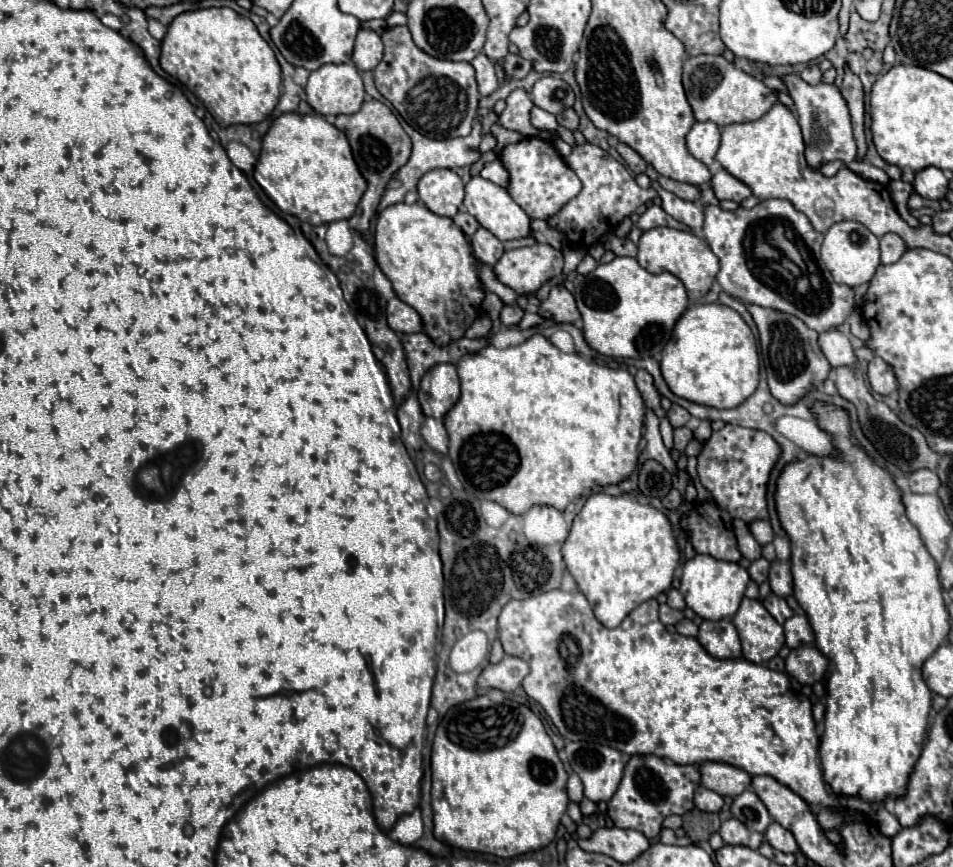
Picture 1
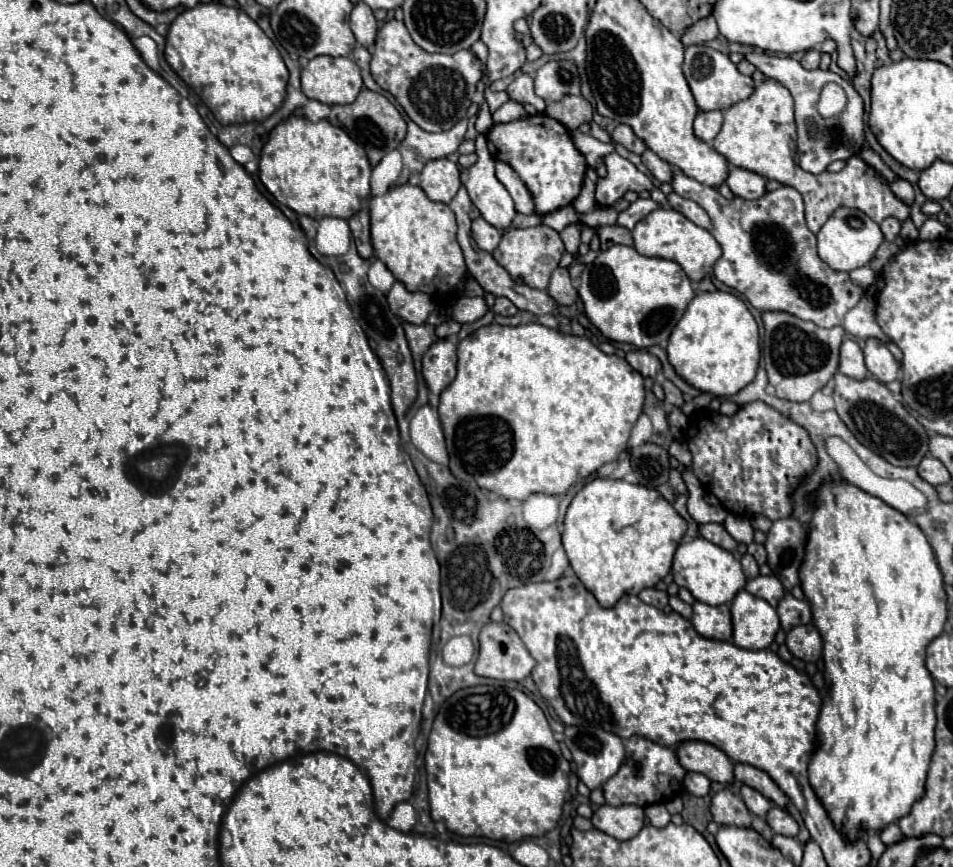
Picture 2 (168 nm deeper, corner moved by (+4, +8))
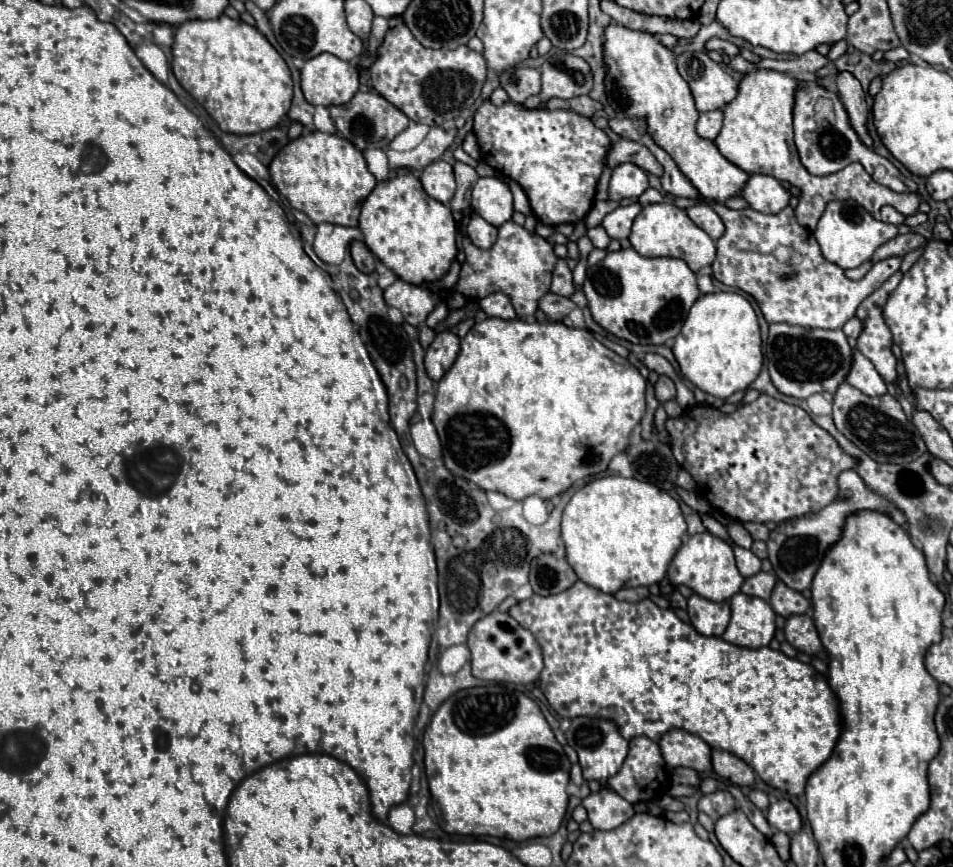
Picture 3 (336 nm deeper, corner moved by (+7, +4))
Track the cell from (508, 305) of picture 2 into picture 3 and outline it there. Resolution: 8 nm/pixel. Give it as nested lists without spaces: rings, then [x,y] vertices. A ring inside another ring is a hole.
[[[493,293],[493,295],[487,295],[485,299],[479,301],[479,307],[489,315],[489,317],[497,317],[497,319],[517,319],[515,315],[515,309],[509,301],[509,297],[505,293]]]

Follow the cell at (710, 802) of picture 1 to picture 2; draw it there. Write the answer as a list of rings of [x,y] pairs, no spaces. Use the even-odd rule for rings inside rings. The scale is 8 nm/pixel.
[[[690,771],[690,773],[686,773],[686,777],[684,777],[684,787],[686,787],[686,791],[690,791],[692,795],[704,797],[704,795],[708,795],[708,791],[710,791],[710,779],[708,779],[706,775],[702,775],[702,773]]]

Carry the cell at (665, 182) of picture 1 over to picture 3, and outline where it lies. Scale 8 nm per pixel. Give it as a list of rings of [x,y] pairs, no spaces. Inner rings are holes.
[[[621,139],[617,141],[609,153],[607,153],[607,167],[617,167],[621,163],[633,163],[637,167],[641,167],[643,171],[661,177],[663,175],[663,167],[659,165],[659,161],[655,159],[655,155],[651,155],[651,151],[647,151],[645,145],[635,143],[635,141],[627,141]]]

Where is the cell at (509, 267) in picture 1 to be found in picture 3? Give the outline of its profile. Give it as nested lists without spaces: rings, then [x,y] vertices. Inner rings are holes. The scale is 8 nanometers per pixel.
[[[507,221],[499,227],[499,237],[495,245],[487,251],[477,249],[465,237],[465,263],[461,267],[459,281],[455,291],[465,295],[467,299],[483,299],[491,293],[505,293],[511,297],[511,303],[519,317],[533,315],[537,311],[537,301],[549,291],[551,273],[557,263],[557,255],[553,251],[553,243],[543,239],[541,235],[527,231],[525,227]]]

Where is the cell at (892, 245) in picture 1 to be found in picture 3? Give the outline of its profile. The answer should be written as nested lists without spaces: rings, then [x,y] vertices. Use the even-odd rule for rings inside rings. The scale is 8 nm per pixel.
[[[883,207],[881,209],[881,221],[883,223],[891,223],[891,225],[901,225],[901,223],[905,223],[905,215],[903,213],[899,213],[897,209],[893,209],[893,207]]]

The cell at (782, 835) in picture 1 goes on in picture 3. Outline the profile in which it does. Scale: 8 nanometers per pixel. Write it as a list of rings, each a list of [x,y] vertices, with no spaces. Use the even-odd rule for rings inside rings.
[[[781,799],[769,807],[767,821],[771,827],[775,827],[777,831],[783,831],[787,835],[793,835],[801,829],[801,817],[799,817],[795,805],[787,799]]]

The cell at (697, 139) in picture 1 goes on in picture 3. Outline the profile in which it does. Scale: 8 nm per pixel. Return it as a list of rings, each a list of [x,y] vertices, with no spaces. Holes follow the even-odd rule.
[[[709,111],[709,113],[701,113],[699,121],[697,121],[697,135],[709,141],[715,141],[715,137],[719,135],[723,125],[723,113],[721,111]]]

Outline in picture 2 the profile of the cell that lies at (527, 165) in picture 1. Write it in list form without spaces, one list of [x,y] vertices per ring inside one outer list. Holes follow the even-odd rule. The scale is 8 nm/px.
[[[544,113],[526,115],[516,121],[494,123],[486,131],[486,139],[490,155],[496,161],[508,163],[526,183],[534,197],[538,215],[546,215],[560,207],[572,205],[572,201],[580,195],[588,165],[584,155],[574,147],[572,133],[560,121]]]

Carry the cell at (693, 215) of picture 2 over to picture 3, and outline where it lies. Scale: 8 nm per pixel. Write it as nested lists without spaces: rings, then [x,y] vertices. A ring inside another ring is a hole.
[[[695,203],[693,207],[685,209],[685,213],[687,213],[687,217],[689,217],[697,227],[701,227],[713,241],[717,241],[717,239],[723,235],[723,229],[725,229],[725,227],[723,227],[719,215],[717,215],[711,207],[707,207],[705,203]]]

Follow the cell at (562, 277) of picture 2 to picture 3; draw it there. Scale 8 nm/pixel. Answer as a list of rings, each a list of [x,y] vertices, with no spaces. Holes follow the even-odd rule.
[[[563,259],[557,261],[557,267],[553,271],[553,281],[551,281],[551,293],[555,295],[563,295],[563,297],[571,297],[575,293],[573,289],[573,281],[571,281],[571,269],[567,267],[567,263]]]

